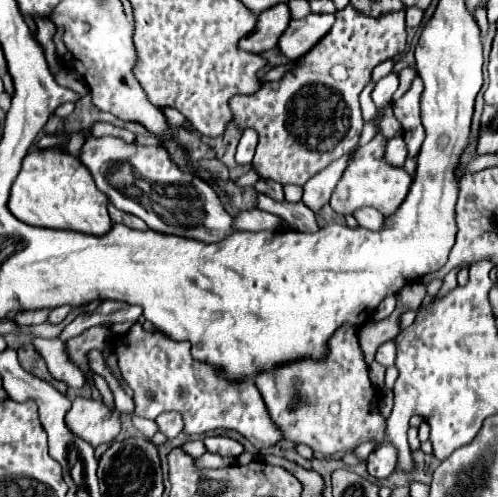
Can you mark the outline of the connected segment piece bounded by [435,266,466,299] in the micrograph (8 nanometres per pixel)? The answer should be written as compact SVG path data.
M460 266L458 268L455 268L454 270L450 271L443 279L443 285L439 292L436 294L435 298L442 298L445 294L447 294L449 291L454 289L457 285L457 274L458 272L466 266Z

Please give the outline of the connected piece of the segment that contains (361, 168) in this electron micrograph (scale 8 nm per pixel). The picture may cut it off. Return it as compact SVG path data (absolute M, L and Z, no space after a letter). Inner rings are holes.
M378 130L378 134L368 144L358 146L351 154L350 166L346 168L344 176L336 184L332 198L330 198L330 206L336 214L352 214L354 210L362 206L372 206L380 210L384 216L390 216L404 202L410 190L412 178L406 174L404 168L394 168L384 162L386 144L387 140L384 140L384 136Z

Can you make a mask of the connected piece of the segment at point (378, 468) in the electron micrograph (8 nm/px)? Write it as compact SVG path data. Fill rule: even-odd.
M388 442L382 444L382 448L376 448L368 456L368 474L378 480L388 478L394 468L396 468L396 452L394 452L392 444L388 444Z

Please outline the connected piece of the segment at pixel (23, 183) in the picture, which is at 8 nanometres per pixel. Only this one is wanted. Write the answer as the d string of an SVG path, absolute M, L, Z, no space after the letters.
M30 150L10 188L8 210L24 224L38 228L74 230L84 234L106 234L112 226L108 216L108 200L98 192L88 168L66 150Z

